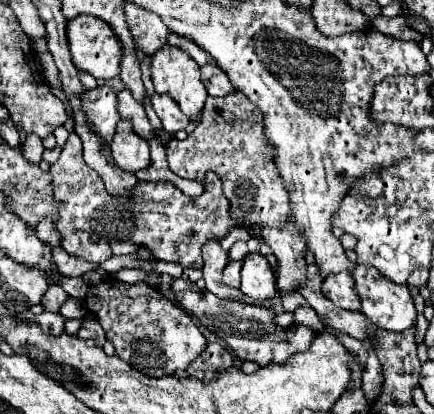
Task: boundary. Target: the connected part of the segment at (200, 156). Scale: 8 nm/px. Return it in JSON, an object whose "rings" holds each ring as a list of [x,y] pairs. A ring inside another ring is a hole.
{"rings":[[[234,90],[222,98],[206,98],[202,120],[186,140],[172,138],[166,146],[168,166],[174,174],[190,180],[202,180],[206,172],[214,170],[222,178],[222,190],[230,198],[230,214],[252,232],[252,226],[260,226],[260,234],[278,258],[278,286],[282,290],[296,290],[306,282],[306,242],[302,232],[292,222],[290,198],[278,174],[274,160],[266,150],[264,124],[250,100]]]}

